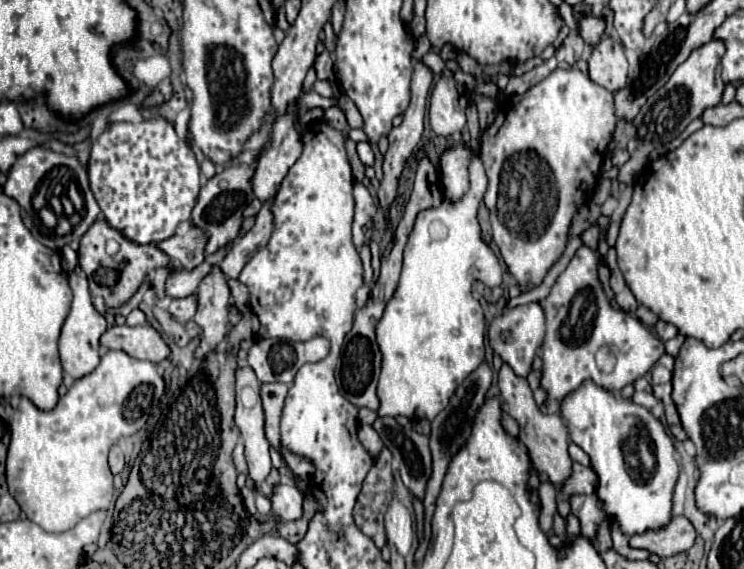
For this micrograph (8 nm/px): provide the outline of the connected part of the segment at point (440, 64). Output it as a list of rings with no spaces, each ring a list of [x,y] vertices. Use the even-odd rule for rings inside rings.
[[[426,53],[420,61],[422,61],[432,73],[442,73],[442,69],[444,69],[444,59],[442,59],[440,55],[436,55],[436,53]]]

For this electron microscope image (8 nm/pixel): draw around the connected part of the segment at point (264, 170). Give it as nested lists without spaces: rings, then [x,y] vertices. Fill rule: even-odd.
[[[296,101],[290,105],[286,115],[274,121],[270,129],[270,141],[264,145],[264,153],[256,161],[252,187],[262,203],[276,193],[276,187],[282,183],[288,169],[296,163],[302,153],[302,141],[292,121],[294,107]]]

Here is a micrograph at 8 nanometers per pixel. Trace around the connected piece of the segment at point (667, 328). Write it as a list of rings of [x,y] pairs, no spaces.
[[[658,321],[658,323],[656,323],[656,333],[658,333],[658,337],[660,337],[662,341],[668,341],[668,339],[672,339],[672,337],[678,335],[678,329],[676,329],[674,325],[668,325],[668,323],[664,323],[664,321]]]

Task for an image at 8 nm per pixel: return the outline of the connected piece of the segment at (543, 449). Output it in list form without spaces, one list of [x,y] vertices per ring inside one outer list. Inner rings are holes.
[[[502,365],[500,373],[498,373],[498,385],[500,385],[500,397],[504,399],[506,413],[512,415],[520,423],[520,435],[522,437],[518,435],[518,439],[526,445],[532,467],[536,469],[538,475],[546,473],[546,477],[554,485],[554,489],[560,491],[572,475],[572,459],[568,455],[568,431],[562,425],[560,415],[558,413],[542,415],[536,401],[534,401],[534,395],[532,395],[528,381],[522,377],[516,377],[508,365]]]

